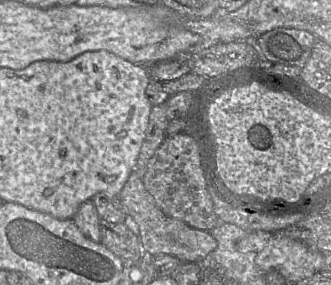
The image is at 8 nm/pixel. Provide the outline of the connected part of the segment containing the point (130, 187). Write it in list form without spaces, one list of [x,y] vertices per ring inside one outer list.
[[[132,171],[119,197],[127,215],[131,215],[139,226],[139,240],[147,257],[157,255],[172,255],[182,262],[202,263],[208,261],[208,256],[217,248],[217,241],[209,231],[193,228],[185,222],[166,215],[155,203],[146,190],[142,177]]]

